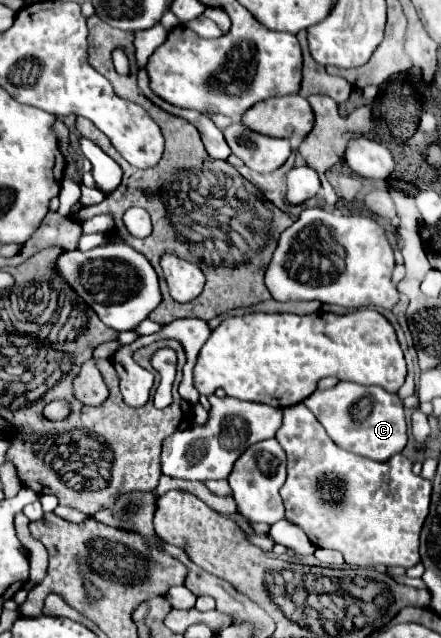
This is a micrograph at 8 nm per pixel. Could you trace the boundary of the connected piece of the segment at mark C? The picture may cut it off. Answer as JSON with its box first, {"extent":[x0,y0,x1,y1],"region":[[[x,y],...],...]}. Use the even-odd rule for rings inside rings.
{"extent":[303,380,407,462],"region":[[[341,380],[331,390],[313,392],[303,400],[303,404],[315,414],[315,418],[327,430],[329,438],[353,454],[371,458],[375,462],[385,462],[399,454],[407,444],[403,404],[397,394],[391,394],[381,386],[363,386],[357,382]]]}

